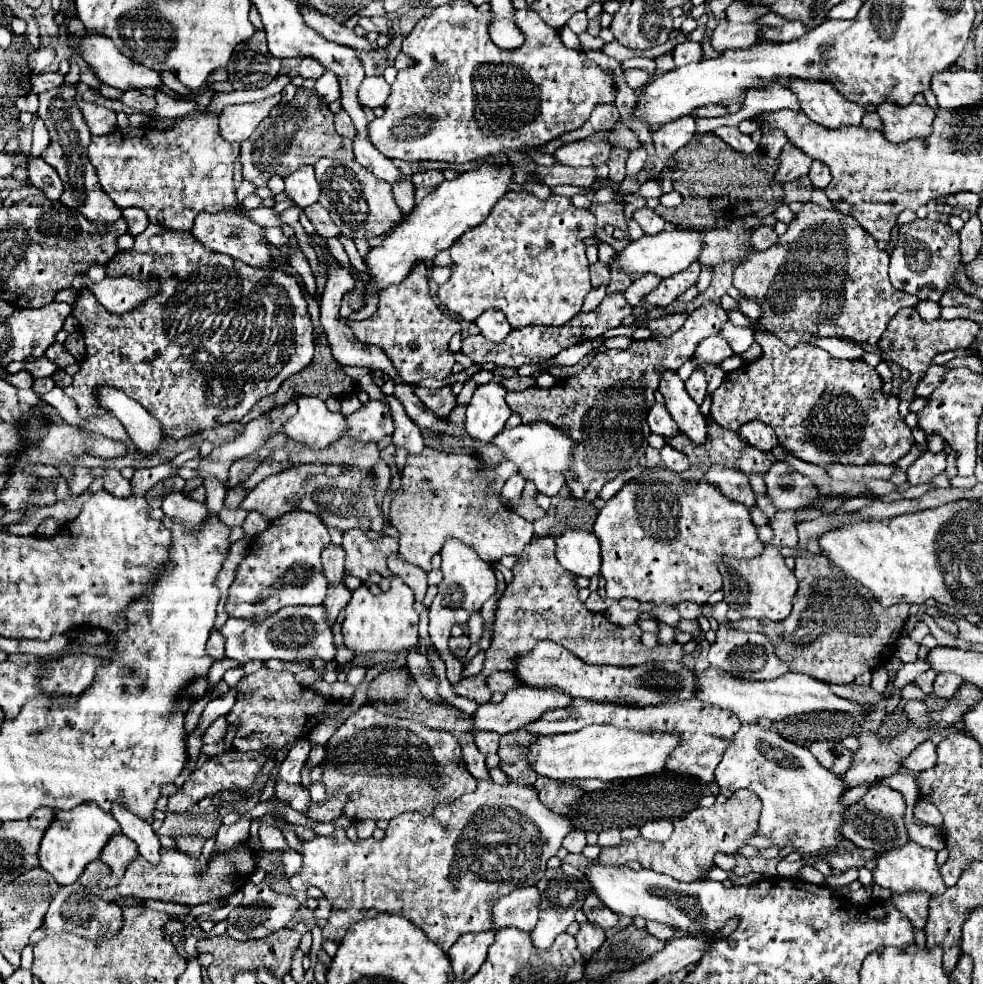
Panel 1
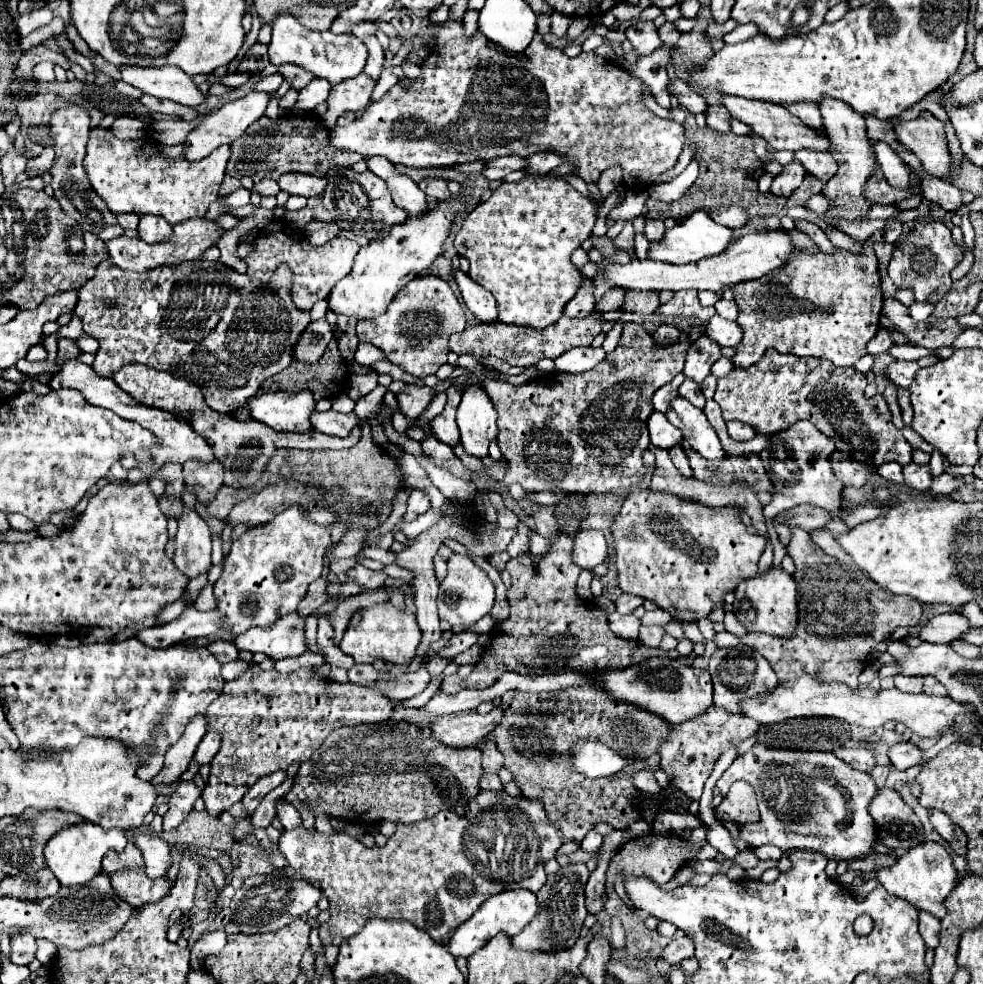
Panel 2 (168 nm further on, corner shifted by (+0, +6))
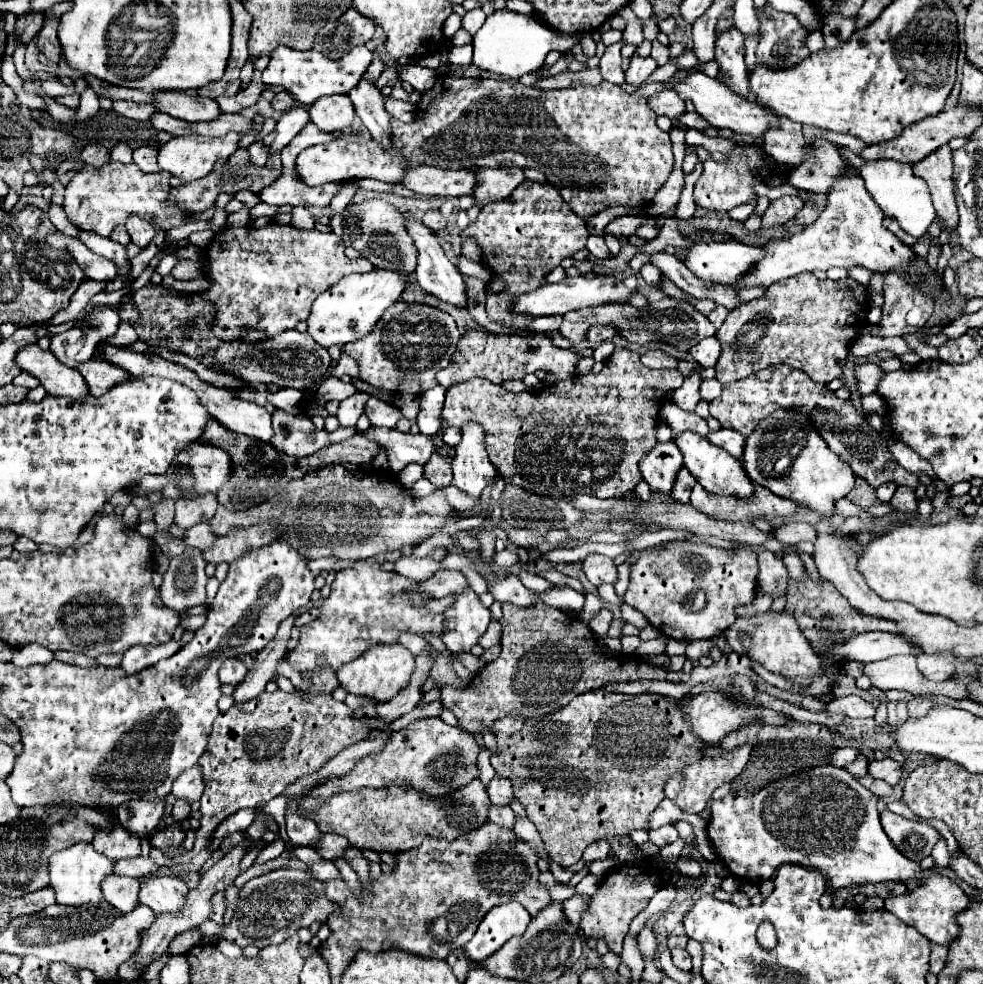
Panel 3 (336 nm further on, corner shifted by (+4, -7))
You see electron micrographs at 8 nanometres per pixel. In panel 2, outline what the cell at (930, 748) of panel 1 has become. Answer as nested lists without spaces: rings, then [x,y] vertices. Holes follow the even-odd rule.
[[[903,741],[903,743],[895,745],[895,747],[891,747],[889,759],[891,759],[891,763],[893,763],[897,769],[907,771],[909,767],[921,763],[923,751],[921,751],[917,745],[913,745],[911,741]]]

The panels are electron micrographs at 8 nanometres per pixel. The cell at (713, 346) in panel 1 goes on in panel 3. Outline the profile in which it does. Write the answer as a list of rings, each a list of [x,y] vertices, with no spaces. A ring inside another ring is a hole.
[[[693,374],[693,376],[685,378],[683,386],[673,392],[671,400],[677,406],[681,406],[685,412],[693,412],[695,406],[697,406],[697,402],[699,402],[699,384],[701,384],[699,374]]]

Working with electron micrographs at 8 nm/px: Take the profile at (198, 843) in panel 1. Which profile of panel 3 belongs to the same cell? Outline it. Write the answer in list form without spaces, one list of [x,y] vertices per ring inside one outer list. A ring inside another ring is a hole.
[[[187,930],[187,932],[181,932],[167,948],[167,954],[169,956],[175,956],[175,954],[187,954],[193,946],[197,946],[201,940],[201,932],[199,930]]]

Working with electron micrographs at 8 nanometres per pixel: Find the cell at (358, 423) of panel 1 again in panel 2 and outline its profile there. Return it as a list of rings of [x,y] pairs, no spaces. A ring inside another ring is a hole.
[[[325,411],[313,413],[313,429],[319,433],[327,433],[327,435],[335,435],[335,437],[347,437],[353,427],[359,427],[361,419],[355,413],[337,413],[337,411]]]

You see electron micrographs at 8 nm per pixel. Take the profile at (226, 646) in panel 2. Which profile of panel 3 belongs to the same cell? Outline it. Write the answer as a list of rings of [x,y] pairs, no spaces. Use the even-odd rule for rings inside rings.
[[[227,658],[221,668],[219,668],[219,680],[221,684],[231,684],[237,686],[243,682],[243,678],[247,676],[247,668],[239,658]]]

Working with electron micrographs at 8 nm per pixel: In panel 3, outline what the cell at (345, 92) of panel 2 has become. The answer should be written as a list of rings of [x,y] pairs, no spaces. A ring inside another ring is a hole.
[[[347,94],[339,96],[325,96],[319,98],[311,110],[309,110],[311,122],[319,126],[325,132],[335,132],[335,130],[347,130],[353,124],[355,118],[355,108],[349,100]]]

